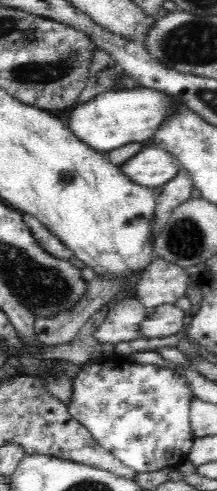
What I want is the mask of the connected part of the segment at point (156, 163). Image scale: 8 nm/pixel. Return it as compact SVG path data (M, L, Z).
M152 143L144 145L132 159L120 165L120 168L124 175L138 185L155 188L167 184L182 167L176 156Z

